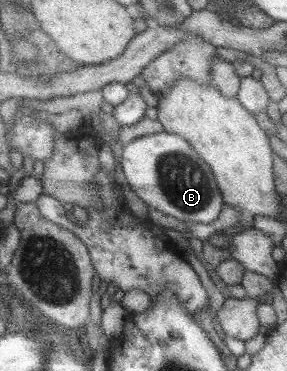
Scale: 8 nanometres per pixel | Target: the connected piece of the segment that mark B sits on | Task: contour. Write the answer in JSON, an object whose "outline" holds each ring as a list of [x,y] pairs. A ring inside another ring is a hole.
{"outline":[[[155,133],[122,145],[121,165],[134,193],[149,206],[186,223],[213,221],[225,203],[210,167],[182,136]]]}

